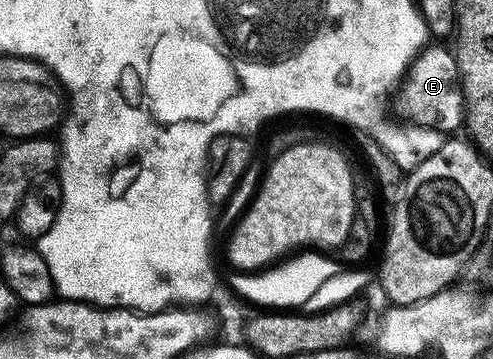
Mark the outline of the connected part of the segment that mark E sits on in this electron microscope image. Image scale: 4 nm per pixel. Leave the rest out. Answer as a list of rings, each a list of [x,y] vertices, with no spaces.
[[[432,43],[412,60],[395,88],[396,111],[401,120],[414,127],[431,127],[445,133],[452,133],[456,126],[466,119],[464,110],[464,89],[460,86],[460,70],[455,54],[444,45]]]

